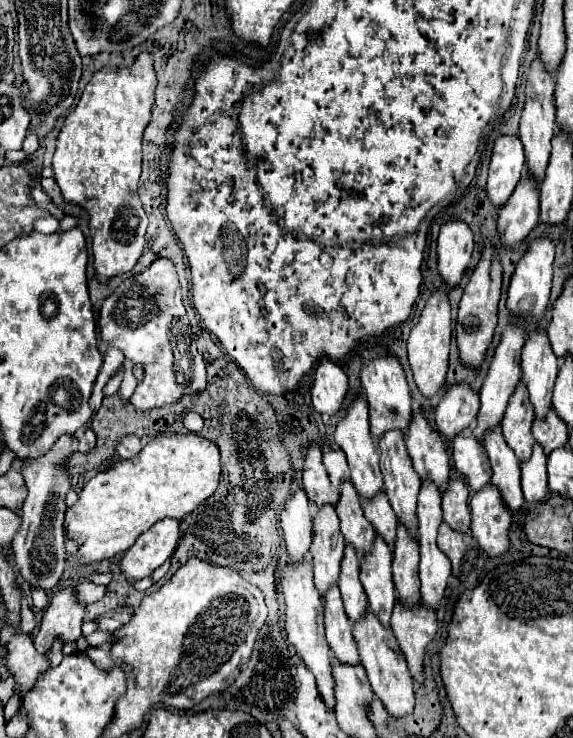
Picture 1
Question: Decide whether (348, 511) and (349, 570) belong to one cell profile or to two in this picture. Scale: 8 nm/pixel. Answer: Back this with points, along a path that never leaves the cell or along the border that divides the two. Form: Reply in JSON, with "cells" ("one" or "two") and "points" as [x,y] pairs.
{"cells":"two","points":[[346,544],[353,545],[353,547],[356,549],[356,552],[358,552],[358,554],[361,557]]}

